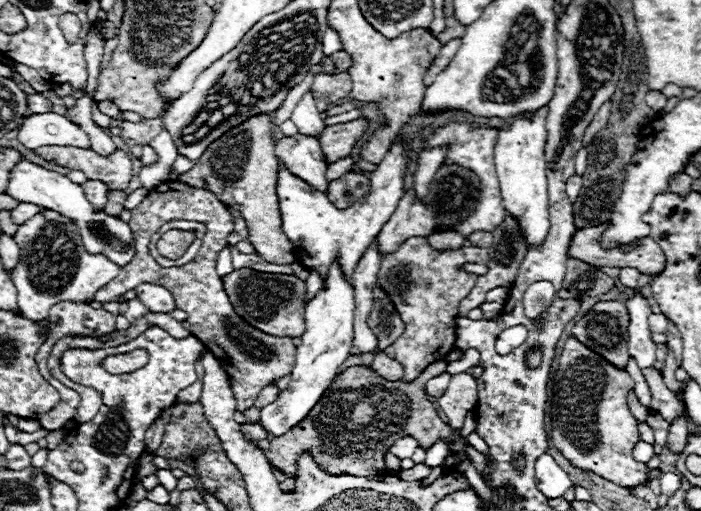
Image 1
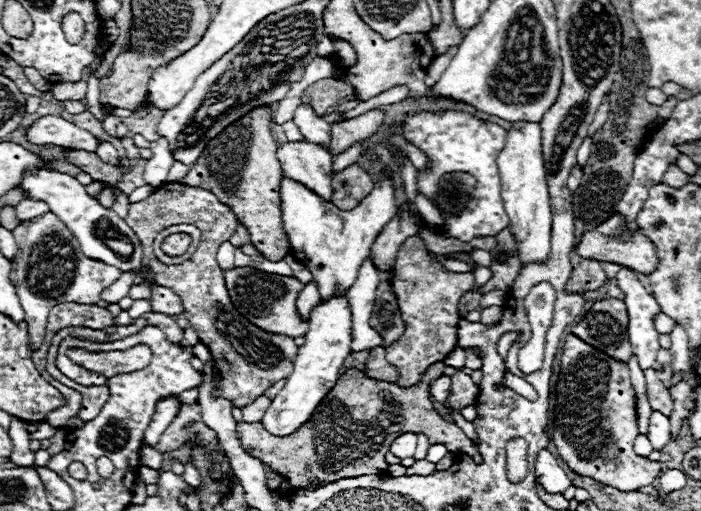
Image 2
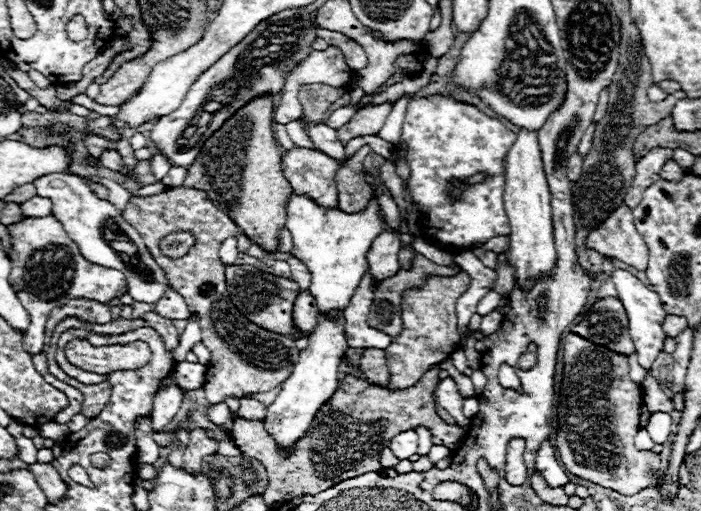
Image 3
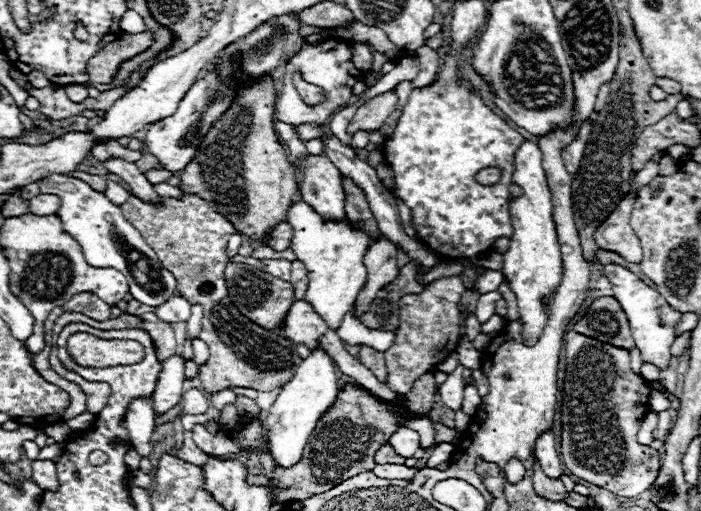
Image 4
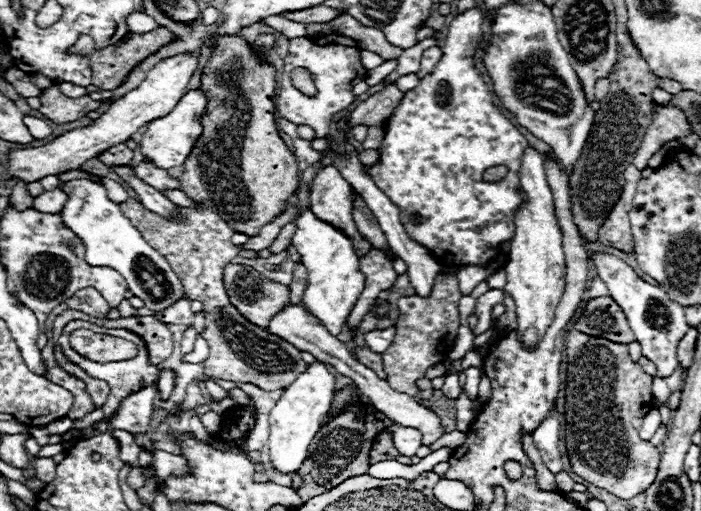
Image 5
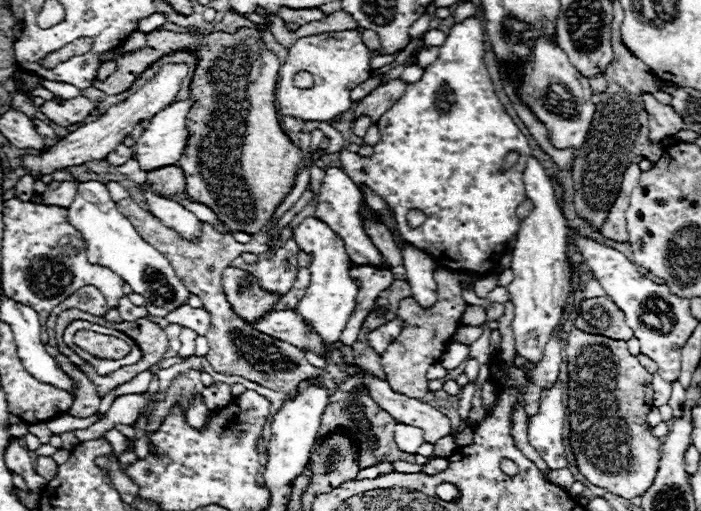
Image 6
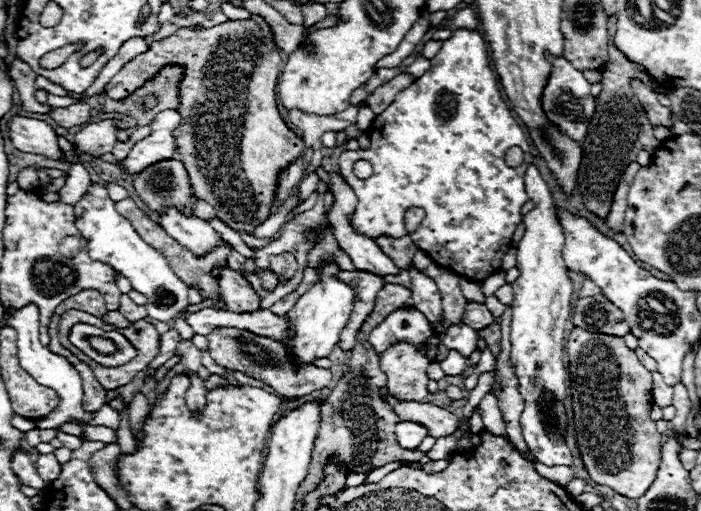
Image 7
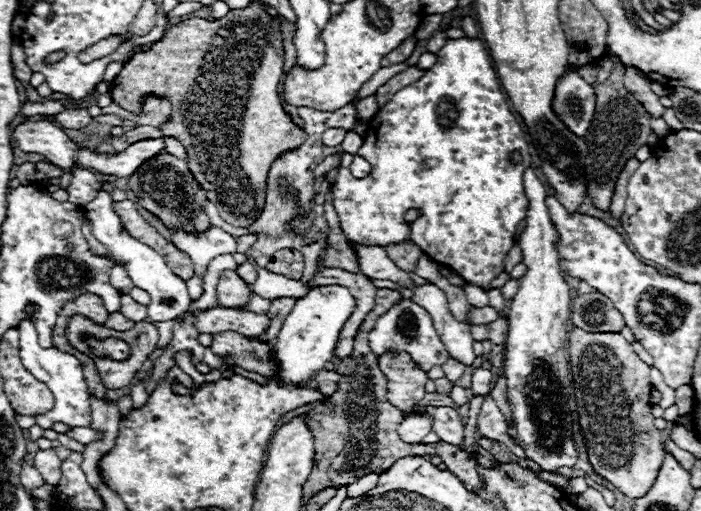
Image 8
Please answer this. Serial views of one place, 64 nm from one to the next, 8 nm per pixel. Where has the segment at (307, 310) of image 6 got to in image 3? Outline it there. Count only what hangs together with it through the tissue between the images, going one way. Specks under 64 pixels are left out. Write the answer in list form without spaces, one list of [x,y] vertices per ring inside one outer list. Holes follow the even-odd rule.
[[[292,192],[286,202],[286,228],[290,230],[294,242],[292,256],[302,260],[312,274],[310,290],[318,302],[318,308],[322,312],[334,308],[344,310],[360,284],[360,278],[368,270],[366,254],[374,238],[384,230],[378,200],[372,198],[362,212],[346,214],[342,210],[322,208],[312,198]]]

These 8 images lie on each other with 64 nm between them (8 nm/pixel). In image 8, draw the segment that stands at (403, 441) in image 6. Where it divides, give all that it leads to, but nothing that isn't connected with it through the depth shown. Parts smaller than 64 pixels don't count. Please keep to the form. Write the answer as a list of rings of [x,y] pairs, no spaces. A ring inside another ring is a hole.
[[[408,414],[398,426],[398,434],[406,444],[420,444],[422,438],[432,430],[430,418],[422,414]]]

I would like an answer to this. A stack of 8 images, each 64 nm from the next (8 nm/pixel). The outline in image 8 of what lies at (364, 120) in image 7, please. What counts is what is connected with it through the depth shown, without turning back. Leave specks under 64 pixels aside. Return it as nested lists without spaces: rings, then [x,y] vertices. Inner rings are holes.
[[[368,96],[368,98],[360,100],[360,102],[356,104],[356,108],[358,108],[358,116],[360,116],[362,120],[366,120],[366,122],[368,122],[372,116],[376,116],[376,112],[378,112],[378,106],[376,106],[374,96]]]

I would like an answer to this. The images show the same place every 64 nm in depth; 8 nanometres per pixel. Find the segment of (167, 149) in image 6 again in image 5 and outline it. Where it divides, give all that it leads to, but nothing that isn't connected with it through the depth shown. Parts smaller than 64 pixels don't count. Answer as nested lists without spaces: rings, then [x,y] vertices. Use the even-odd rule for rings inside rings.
[[[202,88],[186,92],[184,98],[176,104],[176,110],[172,110],[172,114],[164,116],[164,118],[158,118],[156,122],[148,124],[148,130],[144,132],[142,142],[140,142],[142,154],[146,158],[150,158],[154,166],[164,168],[164,170],[182,166],[186,162],[186,158],[190,156],[198,136],[202,134],[200,118],[206,114],[206,108],[208,108],[208,96],[204,94]]]

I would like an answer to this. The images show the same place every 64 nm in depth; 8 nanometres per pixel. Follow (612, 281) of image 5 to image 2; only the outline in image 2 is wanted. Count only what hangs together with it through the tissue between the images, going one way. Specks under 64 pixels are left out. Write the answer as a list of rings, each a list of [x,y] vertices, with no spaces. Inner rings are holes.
[[[622,268],[616,274],[616,284],[618,288],[626,294],[624,304],[628,310],[628,336],[630,336],[630,346],[632,354],[638,358],[638,364],[642,370],[652,368],[656,362],[656,352],[660,348],[658,344],[658,332],[654,330],[654,314],[660,312],[660,306],[648,294],[636,272],[630,268]]]

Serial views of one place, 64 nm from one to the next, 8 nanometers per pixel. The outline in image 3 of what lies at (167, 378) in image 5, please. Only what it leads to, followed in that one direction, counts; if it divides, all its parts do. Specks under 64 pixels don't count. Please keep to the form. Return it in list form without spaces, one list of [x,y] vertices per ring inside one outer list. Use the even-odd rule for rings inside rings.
[[[190,320],[188,326],[186,326],[186,330],[184,330],[182,336],[180,336],[180,344],[178,344],[176,350],[174,350],[176,362],[182,362],[184,356],[186,356],[186,354],[192,350],[192,346],[198,344],[198,342],[200,342],[200,324],[198,324],[198,320]],[[172,386],[172,390],[164,390],[164,394],[156,396],[154,410],[152,410],[152,432],[162,432],[166,424],[176,416],[182,406],[182,392]]]

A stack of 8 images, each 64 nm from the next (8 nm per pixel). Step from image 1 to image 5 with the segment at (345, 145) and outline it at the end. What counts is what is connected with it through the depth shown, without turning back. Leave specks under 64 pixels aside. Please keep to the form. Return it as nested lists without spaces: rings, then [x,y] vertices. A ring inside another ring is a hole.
[[[394,84],[376,92],[374,96],[370,96],[368,100],[364,100],[362,104],[358,104],[354,108],[352,118],[350,118],[350,128],[358,126],[358,124],[364,124],[368,128],[370,126],[384,126],[384,122],[394,112],[403,95]]]

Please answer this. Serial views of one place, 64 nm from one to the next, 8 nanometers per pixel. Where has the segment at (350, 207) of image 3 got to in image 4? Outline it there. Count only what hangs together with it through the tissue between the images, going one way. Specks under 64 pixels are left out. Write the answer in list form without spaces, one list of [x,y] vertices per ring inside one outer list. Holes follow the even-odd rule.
[[[342,176],[342,190],[344,190],[344,212],[346,216],[356,222],[356,220],[364,220],[364,228],[372,234],[372,238],[380,238],[380,232],[376,228],[376,220],[370,212],[370,206],[368,206],[368,200],[366,200],[366,194],[360,186],[356,186],[350,178],[344,178]]]

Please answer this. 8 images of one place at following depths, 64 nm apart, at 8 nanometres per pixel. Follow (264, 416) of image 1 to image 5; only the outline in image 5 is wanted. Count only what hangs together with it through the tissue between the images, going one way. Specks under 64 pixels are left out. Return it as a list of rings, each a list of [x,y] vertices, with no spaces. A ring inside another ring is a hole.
[[[314,360],[312,364],[308,364],[306,372],[302,372],[288,388],[284,388],[282,398],[276,402],[276,406],[272,408],[269,415],[270,438],[268,441],[270,460],[274,468],[278,468],[282,474],[296,472],[304,462],[310,440],[314,438],[316,430],[326,420],[332,408],[334,394],[336,394],[334,374],[320,360]]]

